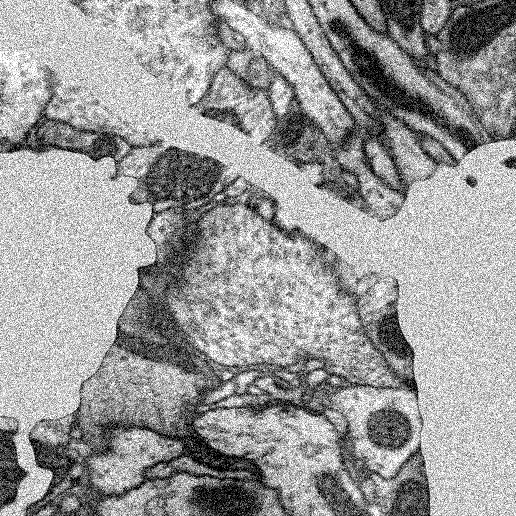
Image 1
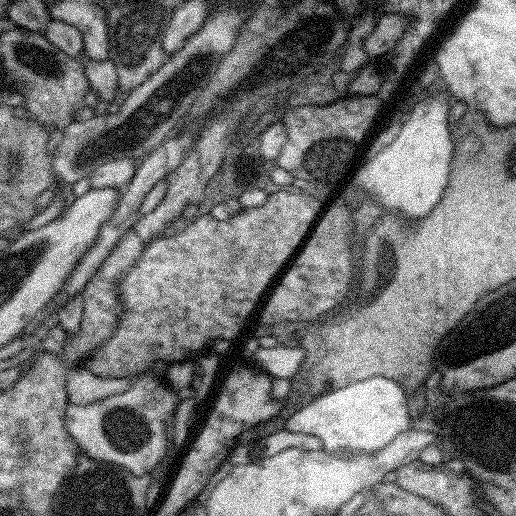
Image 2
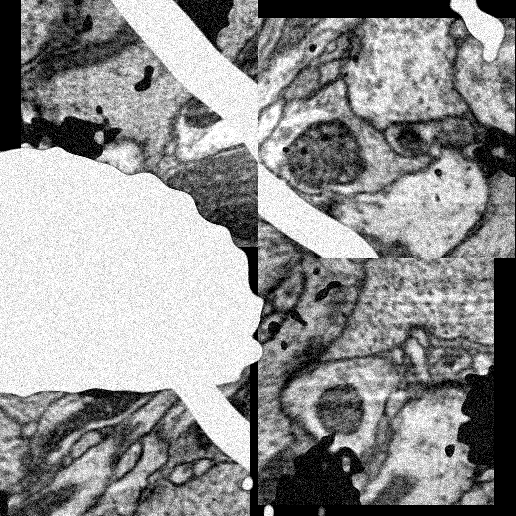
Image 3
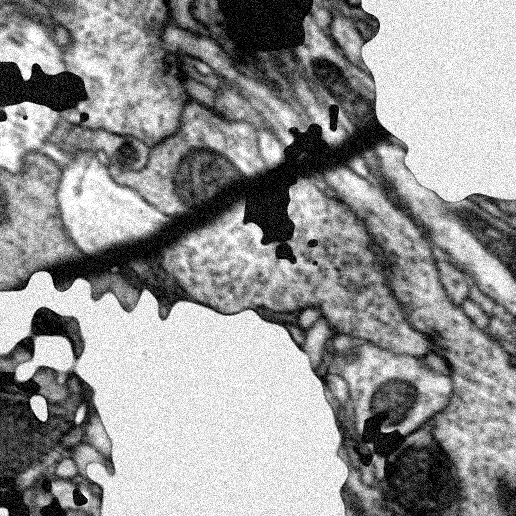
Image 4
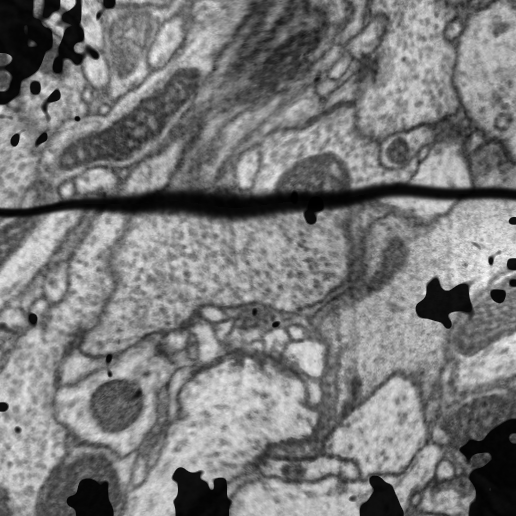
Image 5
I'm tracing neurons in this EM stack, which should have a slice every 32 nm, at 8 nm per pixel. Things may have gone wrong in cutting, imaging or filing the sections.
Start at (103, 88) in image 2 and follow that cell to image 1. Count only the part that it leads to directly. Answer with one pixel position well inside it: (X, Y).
(435, 6)

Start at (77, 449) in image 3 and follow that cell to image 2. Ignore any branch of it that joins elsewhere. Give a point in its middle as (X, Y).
(111, 176)

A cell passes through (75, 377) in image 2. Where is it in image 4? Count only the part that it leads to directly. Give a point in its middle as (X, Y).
(436, 362)

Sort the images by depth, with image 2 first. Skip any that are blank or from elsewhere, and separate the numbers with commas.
2, 5, 4, 3, 1

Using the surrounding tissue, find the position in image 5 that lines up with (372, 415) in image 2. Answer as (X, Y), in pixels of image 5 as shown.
(396, 430)

